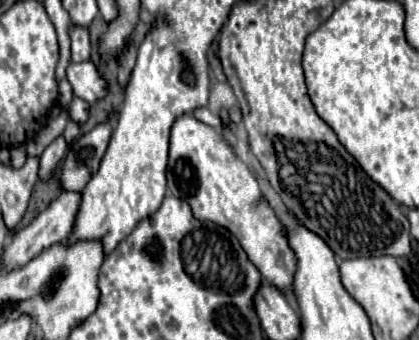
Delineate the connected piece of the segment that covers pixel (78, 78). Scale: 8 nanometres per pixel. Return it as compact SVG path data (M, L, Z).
M91 60L79 64L71 62L67 68L67 78L73 86L73 94L87 100L89 104L95 104L109 94L107 80L99 74L99 68Z

